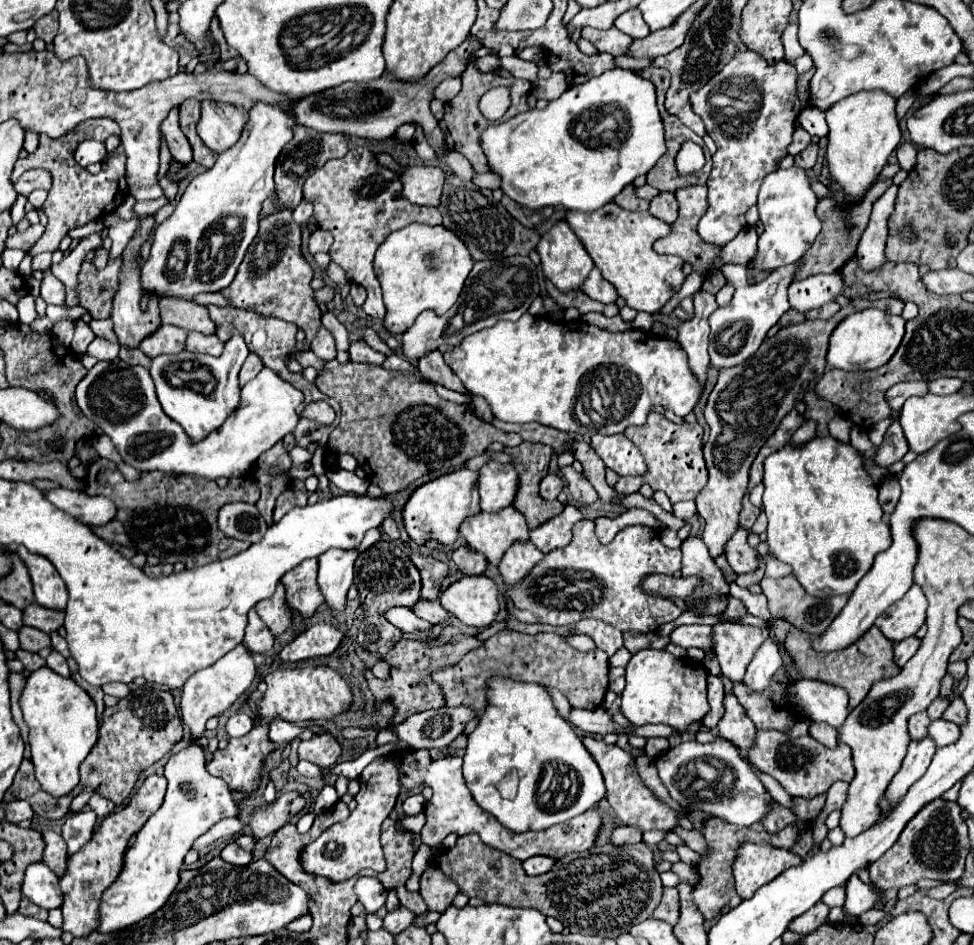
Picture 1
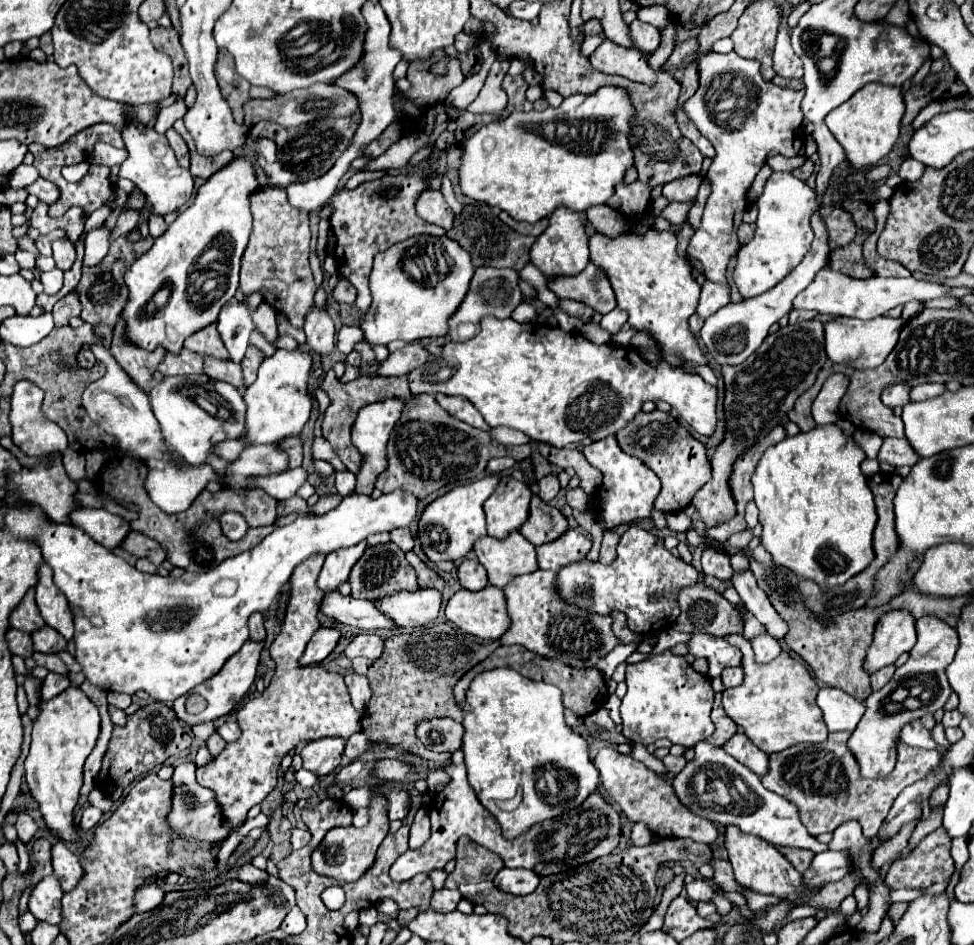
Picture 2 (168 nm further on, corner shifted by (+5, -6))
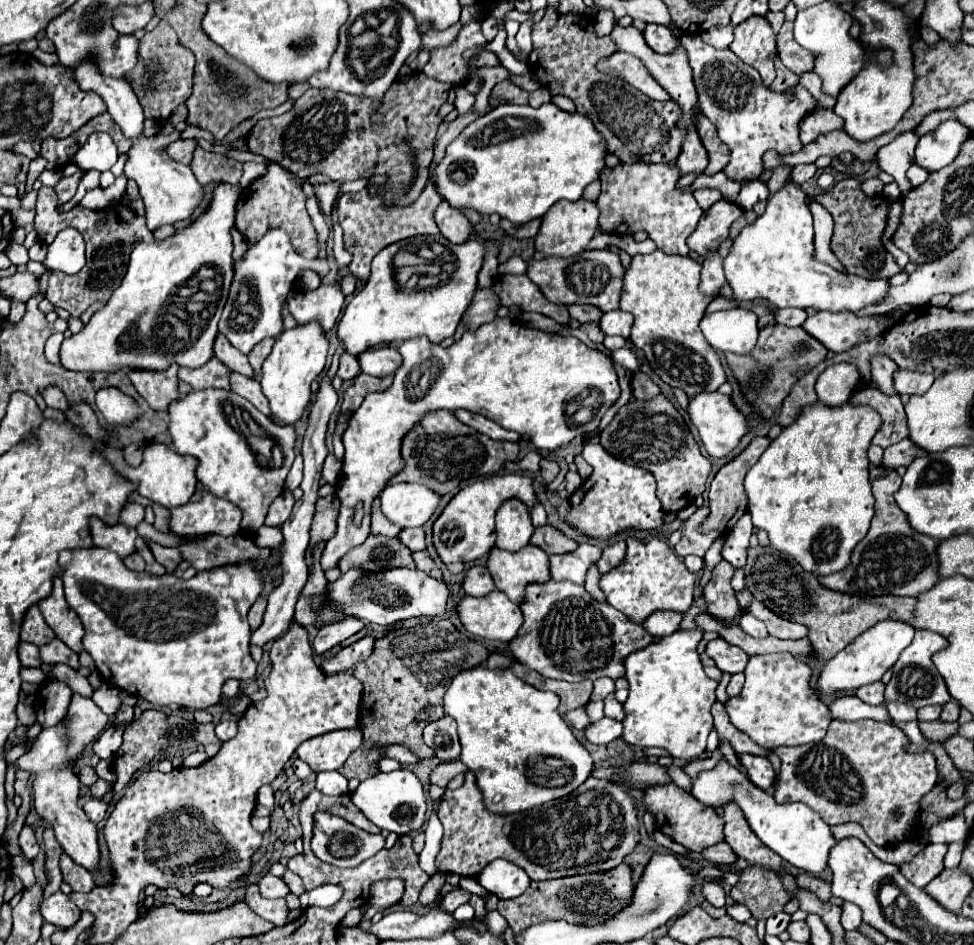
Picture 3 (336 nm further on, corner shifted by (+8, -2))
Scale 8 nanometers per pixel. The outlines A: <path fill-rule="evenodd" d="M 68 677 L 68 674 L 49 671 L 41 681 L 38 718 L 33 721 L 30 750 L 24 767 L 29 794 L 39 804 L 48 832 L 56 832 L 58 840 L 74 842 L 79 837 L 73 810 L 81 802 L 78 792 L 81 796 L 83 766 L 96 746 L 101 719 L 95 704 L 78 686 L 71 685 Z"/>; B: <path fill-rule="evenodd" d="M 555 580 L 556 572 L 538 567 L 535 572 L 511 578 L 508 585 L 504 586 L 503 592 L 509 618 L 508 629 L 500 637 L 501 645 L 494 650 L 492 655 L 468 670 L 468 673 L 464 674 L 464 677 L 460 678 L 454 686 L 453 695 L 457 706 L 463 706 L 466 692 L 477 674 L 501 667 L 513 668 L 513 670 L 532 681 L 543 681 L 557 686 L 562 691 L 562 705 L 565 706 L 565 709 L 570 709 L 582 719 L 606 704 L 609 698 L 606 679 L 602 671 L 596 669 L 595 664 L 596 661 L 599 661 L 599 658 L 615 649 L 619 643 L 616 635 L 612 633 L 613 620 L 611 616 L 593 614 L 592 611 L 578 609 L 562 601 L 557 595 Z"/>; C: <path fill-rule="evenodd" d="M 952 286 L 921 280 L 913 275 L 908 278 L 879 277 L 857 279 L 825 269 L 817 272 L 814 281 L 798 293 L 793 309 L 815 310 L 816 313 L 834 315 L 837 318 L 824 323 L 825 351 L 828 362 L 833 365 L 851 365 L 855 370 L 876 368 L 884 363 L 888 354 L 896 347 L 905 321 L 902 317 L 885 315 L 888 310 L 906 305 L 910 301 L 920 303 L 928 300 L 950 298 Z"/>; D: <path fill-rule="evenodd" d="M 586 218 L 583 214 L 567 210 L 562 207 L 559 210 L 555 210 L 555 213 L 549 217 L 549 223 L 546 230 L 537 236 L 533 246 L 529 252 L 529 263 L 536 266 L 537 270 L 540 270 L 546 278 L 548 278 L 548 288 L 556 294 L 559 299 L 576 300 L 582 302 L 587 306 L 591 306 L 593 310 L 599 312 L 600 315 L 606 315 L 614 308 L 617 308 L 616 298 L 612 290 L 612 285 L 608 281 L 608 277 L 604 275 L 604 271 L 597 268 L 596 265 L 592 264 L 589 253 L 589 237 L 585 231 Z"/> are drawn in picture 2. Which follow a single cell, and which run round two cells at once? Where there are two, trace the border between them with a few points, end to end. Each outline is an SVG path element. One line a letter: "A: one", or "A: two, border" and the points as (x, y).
A: two, border (71, 685), (48, 700), (41, 699)
B: two, border (501, 645), (521, 644), (563, 664), (577, 668), (594, 667)
C: two, border (884, 315), (867, 319), (852, 316), (837, 317)
D: two, border (591, 261), (575, 275), (554, 277), (549, 281)

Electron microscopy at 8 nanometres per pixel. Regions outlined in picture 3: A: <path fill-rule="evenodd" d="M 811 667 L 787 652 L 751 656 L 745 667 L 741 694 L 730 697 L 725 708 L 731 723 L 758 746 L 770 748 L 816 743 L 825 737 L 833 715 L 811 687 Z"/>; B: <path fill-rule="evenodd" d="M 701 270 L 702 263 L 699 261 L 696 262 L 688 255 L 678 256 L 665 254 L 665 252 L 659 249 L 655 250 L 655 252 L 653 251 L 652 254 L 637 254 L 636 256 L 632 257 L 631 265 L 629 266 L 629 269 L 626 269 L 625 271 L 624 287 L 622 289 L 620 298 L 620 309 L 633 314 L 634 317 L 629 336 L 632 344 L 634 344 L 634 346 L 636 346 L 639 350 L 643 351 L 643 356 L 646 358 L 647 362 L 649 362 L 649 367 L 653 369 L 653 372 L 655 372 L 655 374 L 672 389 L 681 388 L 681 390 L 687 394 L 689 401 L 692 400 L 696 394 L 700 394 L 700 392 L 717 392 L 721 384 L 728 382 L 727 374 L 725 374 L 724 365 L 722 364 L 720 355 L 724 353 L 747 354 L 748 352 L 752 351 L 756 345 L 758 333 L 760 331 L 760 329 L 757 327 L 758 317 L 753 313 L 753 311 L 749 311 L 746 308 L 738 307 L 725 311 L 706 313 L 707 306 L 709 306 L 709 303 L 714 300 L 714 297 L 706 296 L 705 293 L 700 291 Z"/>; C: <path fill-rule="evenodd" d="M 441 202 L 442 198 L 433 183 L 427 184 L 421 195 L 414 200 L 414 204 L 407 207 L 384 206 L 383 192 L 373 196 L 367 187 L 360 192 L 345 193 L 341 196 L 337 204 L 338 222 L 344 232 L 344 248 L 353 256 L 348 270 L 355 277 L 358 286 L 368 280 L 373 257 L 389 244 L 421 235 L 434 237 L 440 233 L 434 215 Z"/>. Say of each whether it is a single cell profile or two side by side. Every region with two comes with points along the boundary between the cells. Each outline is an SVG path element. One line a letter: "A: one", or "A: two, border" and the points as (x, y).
A: one
B: two, border (706, 313), (699, 323), (700, 330), (706, 341), (720, 354)
C: one

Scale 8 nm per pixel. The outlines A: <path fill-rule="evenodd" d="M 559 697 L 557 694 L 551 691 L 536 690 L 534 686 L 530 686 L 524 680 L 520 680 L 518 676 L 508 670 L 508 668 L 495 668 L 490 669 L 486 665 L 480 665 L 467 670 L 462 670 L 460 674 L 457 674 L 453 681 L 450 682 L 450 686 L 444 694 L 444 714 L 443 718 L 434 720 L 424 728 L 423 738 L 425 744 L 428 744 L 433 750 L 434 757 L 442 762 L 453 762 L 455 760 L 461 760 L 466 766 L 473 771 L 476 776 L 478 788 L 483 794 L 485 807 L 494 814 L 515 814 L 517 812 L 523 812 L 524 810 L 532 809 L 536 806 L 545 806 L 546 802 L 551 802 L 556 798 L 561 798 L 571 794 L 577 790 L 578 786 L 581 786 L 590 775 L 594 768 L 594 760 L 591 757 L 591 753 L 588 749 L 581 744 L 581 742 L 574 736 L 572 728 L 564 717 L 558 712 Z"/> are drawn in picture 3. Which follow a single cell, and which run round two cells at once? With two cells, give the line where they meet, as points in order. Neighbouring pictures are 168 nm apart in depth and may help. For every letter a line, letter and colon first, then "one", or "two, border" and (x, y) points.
A: two, border (445, 715), (449, 715), (455, 722), (457, 737), (461, 747), (459, 752), (460, 758)

